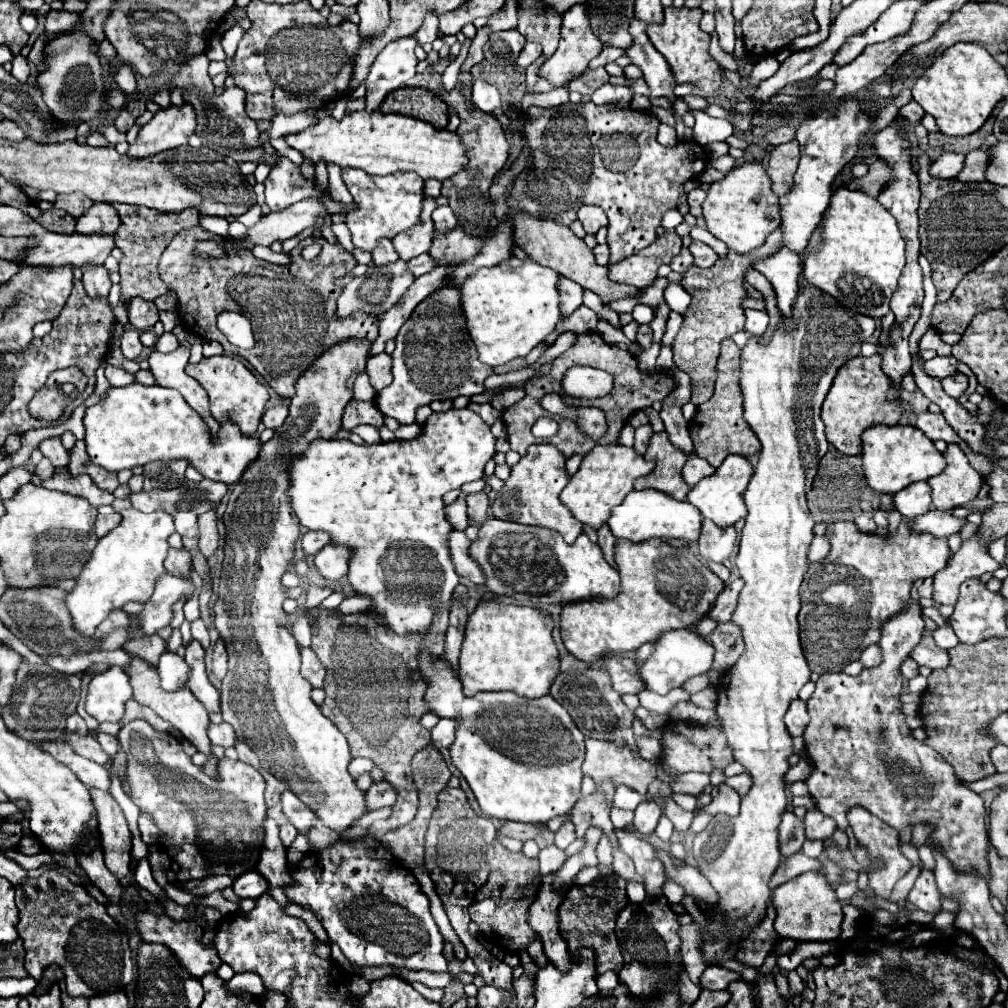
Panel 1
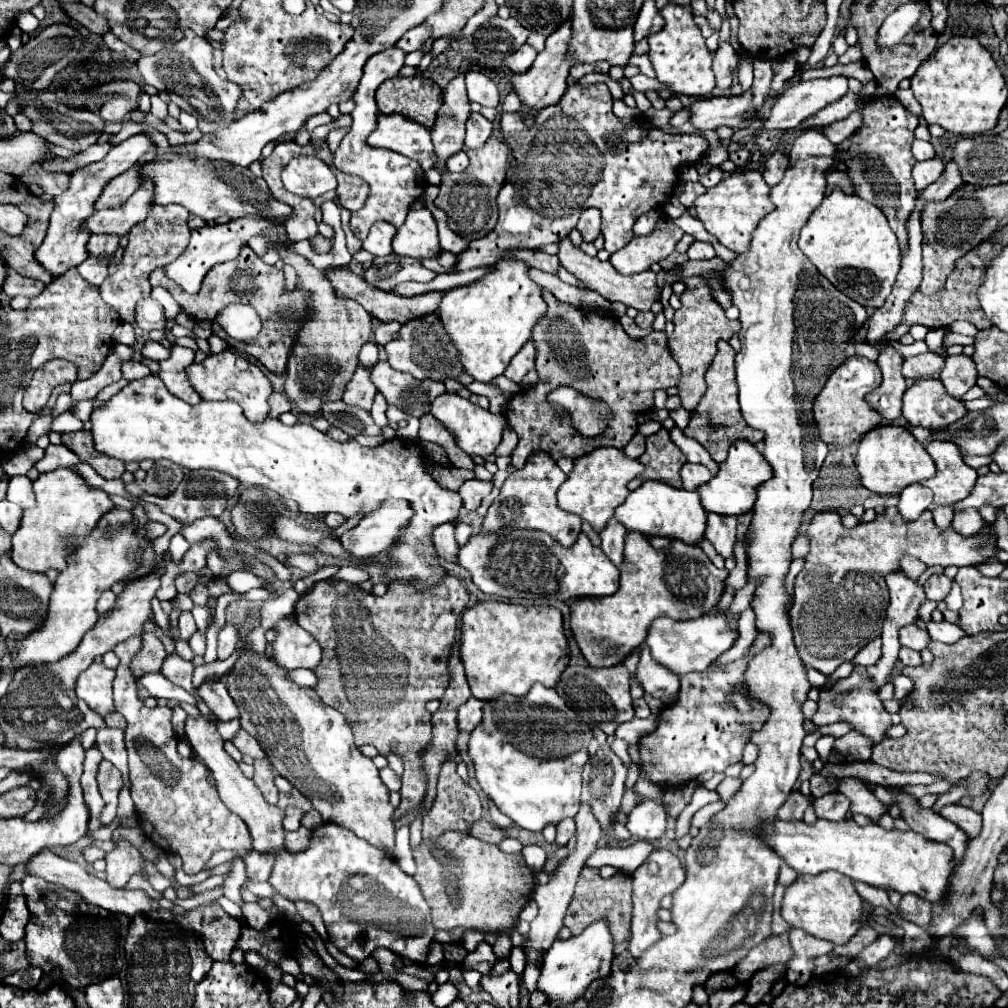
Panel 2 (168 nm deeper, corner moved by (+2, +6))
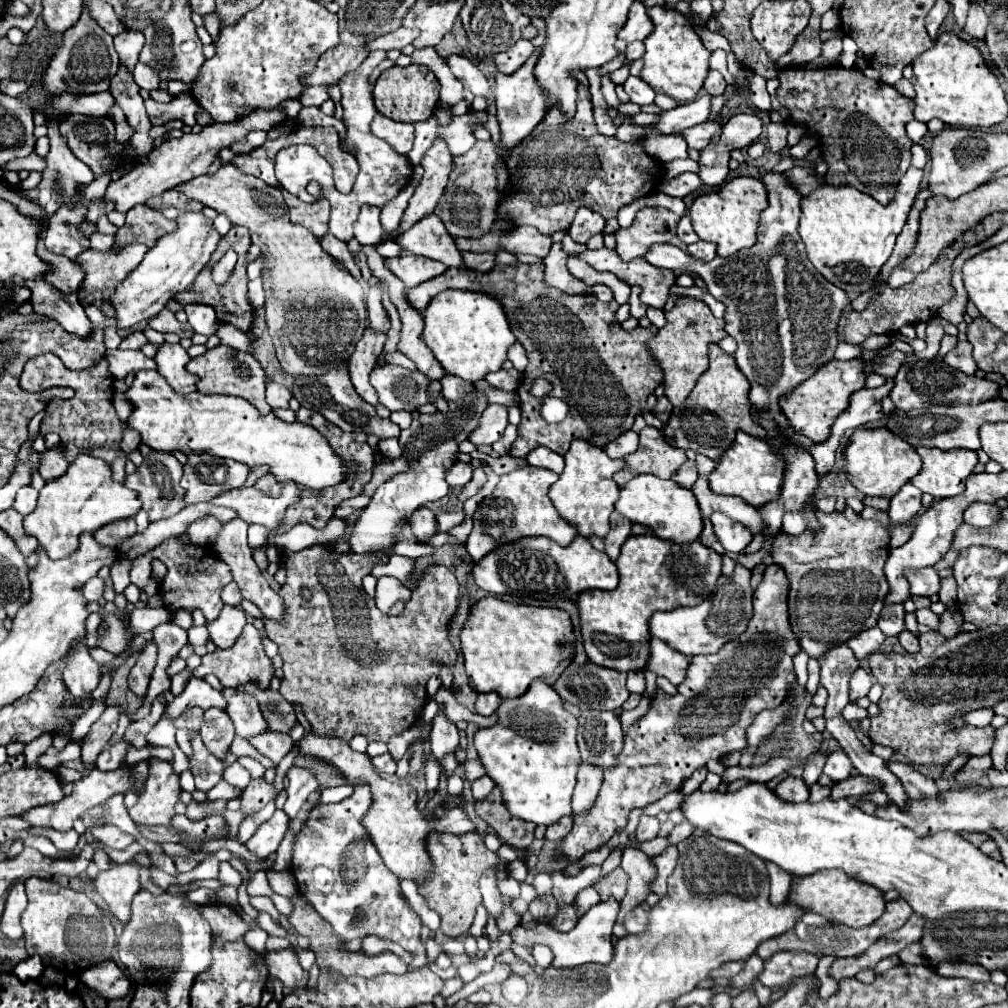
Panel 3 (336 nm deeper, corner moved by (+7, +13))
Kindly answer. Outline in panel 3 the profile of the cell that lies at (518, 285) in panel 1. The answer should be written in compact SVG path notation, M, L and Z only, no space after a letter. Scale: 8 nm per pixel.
M461 289L441 291L441 295L427 305L423 317L423 343L433 351L445 373L457 375L469 383L483 379L491 371L499 371L507 359L507 349L517 341L501 303L485 293Z

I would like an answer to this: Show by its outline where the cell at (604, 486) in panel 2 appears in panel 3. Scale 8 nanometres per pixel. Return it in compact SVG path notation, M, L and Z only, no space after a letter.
M575 439L571 443L571 449L565 453L565 469L559 475L559 481L553 483L549 491L549 499L559 511L559 515L567 523L571 523L579 535L605 537L609 533L609 515L615 509L621 491L613 481L613 475L619 469L623 469L623 459L613 461L605 455L605 451L581 439Z

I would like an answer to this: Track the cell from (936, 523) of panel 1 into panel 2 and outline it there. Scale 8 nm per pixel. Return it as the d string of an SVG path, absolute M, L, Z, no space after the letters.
M968 508L962 512L954 512L954 520L952 520L952 528L962 534L962 536L972 536L978 534L978 530L984 526L984 520L980 518L978 510Z

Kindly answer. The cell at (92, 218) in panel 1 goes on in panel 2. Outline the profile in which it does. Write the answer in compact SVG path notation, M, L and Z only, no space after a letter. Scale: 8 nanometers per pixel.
M150 152L150 154L146 154L146 158L140 158L138 164L136 164L130 172L120 174L118 178L110 180L110 182L104 186L104 190L102 190L100 198L96 200L94 208L96 208L96 210L106 210L106 208L112 208L112 210L114 210L114 208L120 208L120 206L138 190L138 186L140 186L138 166L140 166L142 162L148 162L148 160L154 160L154 158L156 158L156 152Z

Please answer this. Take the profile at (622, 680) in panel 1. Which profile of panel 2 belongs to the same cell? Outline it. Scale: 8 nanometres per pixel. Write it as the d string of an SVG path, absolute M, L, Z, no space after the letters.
M642 646L642 654L640 654L640 662L634 674L634 680L642 686L644 694L650 694L654 698L672 698L674 694L678 694L678 676L670 674L670 670L666 670L664 666L658 666L652 656L648 646Z

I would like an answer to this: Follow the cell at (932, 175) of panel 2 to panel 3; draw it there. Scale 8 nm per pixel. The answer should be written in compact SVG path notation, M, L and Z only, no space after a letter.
M909 167L887 205L881 205L871 195L865 195L853 187L821 185L805 195L801 199L799 235L813 267L829 283L837 285L849 295L861 295L869 291L883 263L893 253L895 239L905 225L909 209L913 207L921 179L923 171Z

